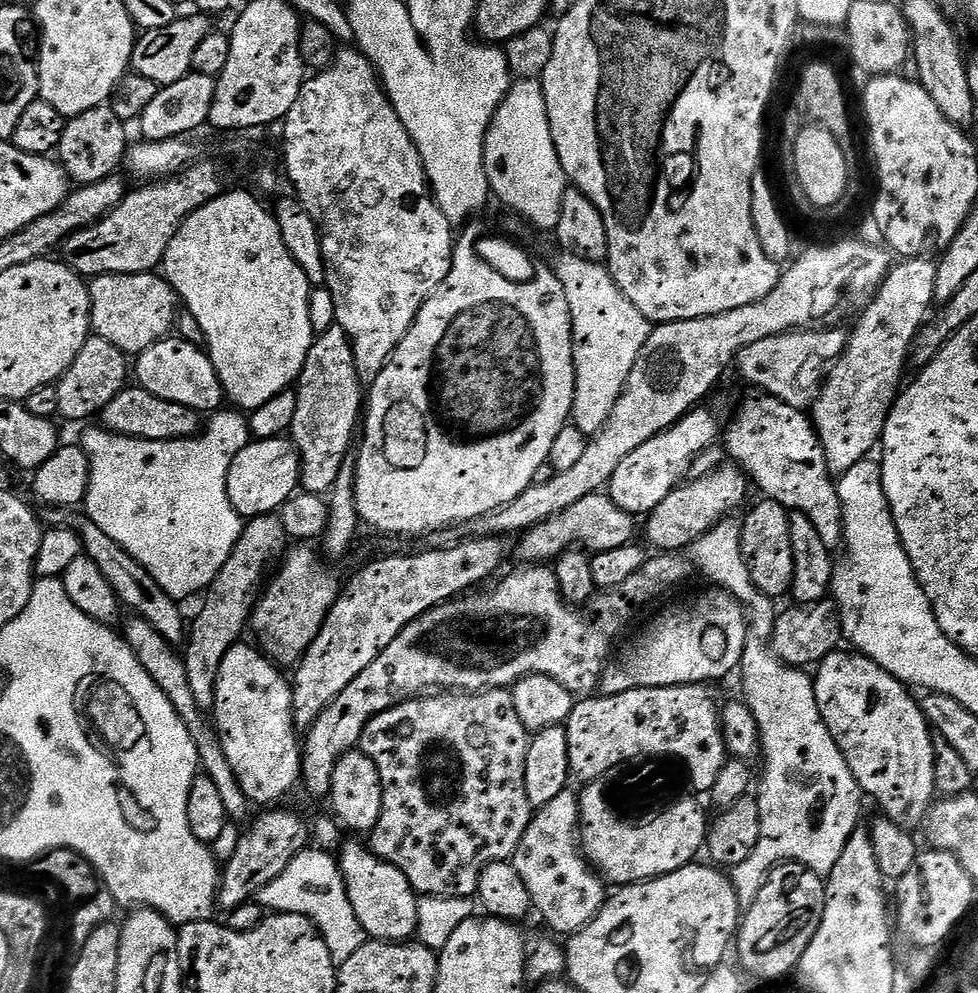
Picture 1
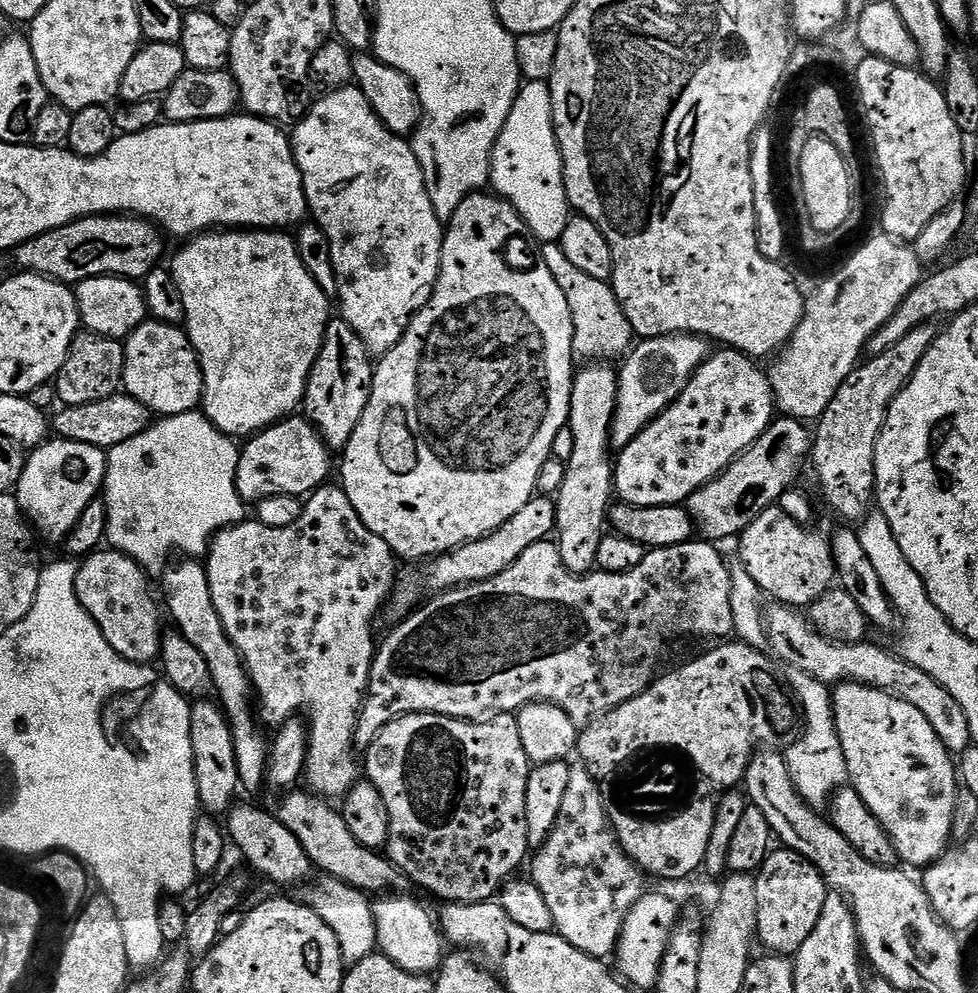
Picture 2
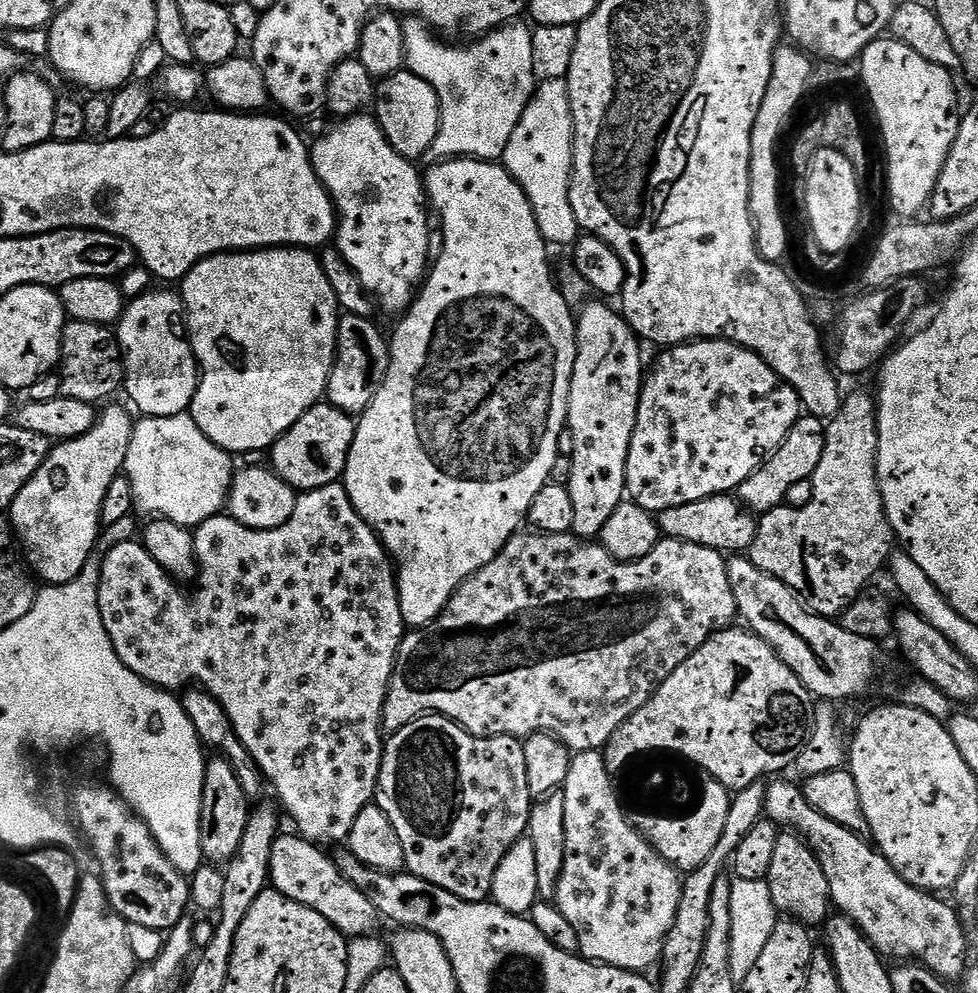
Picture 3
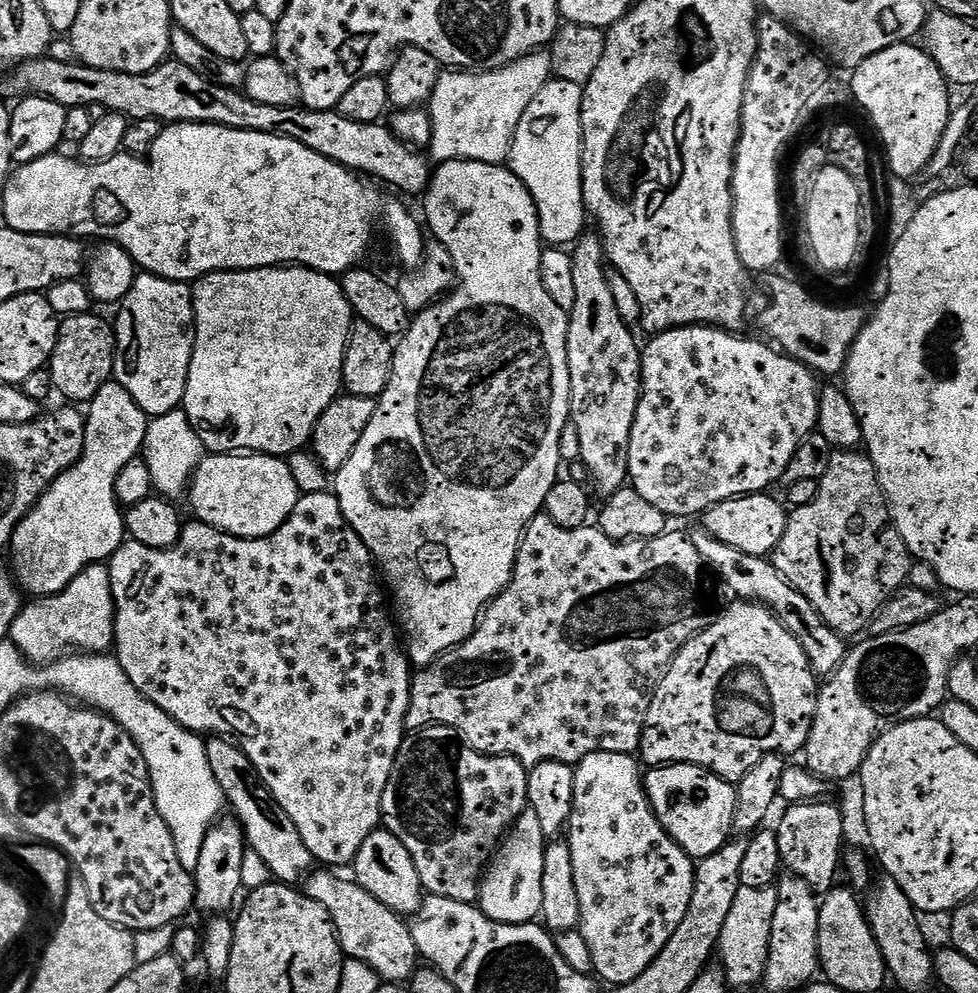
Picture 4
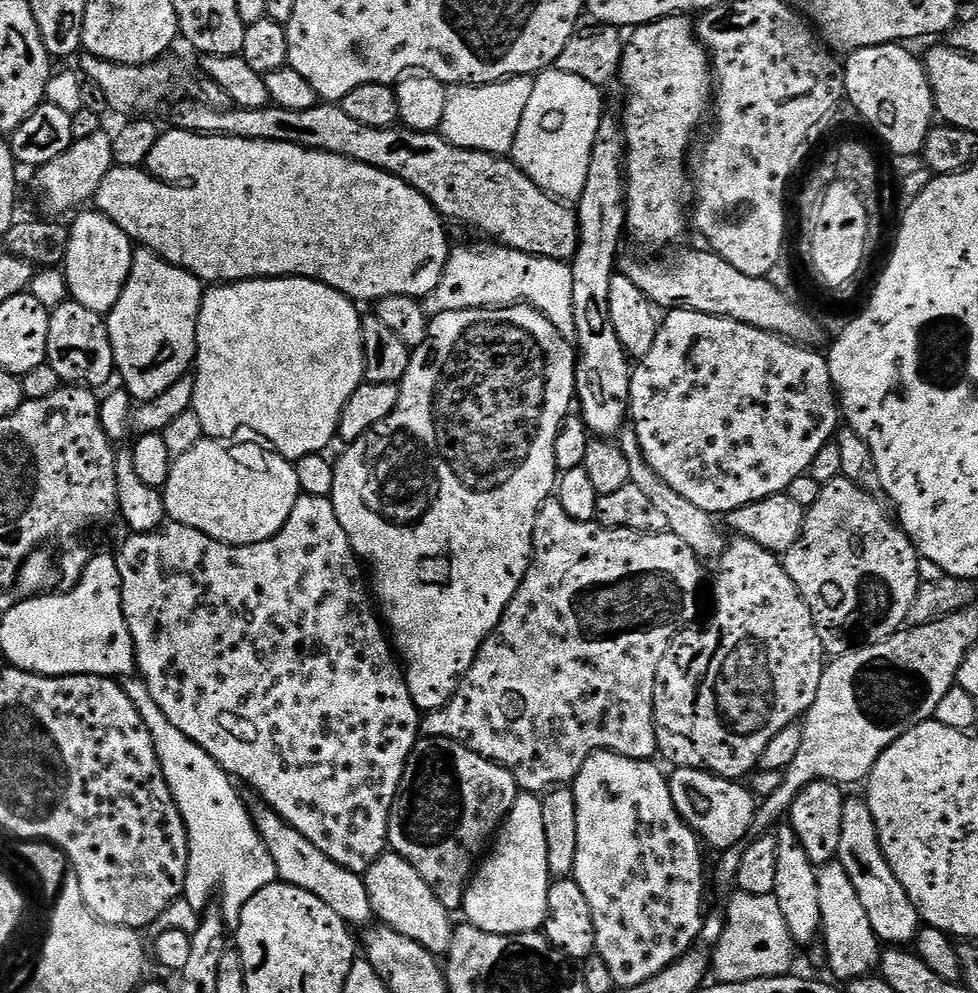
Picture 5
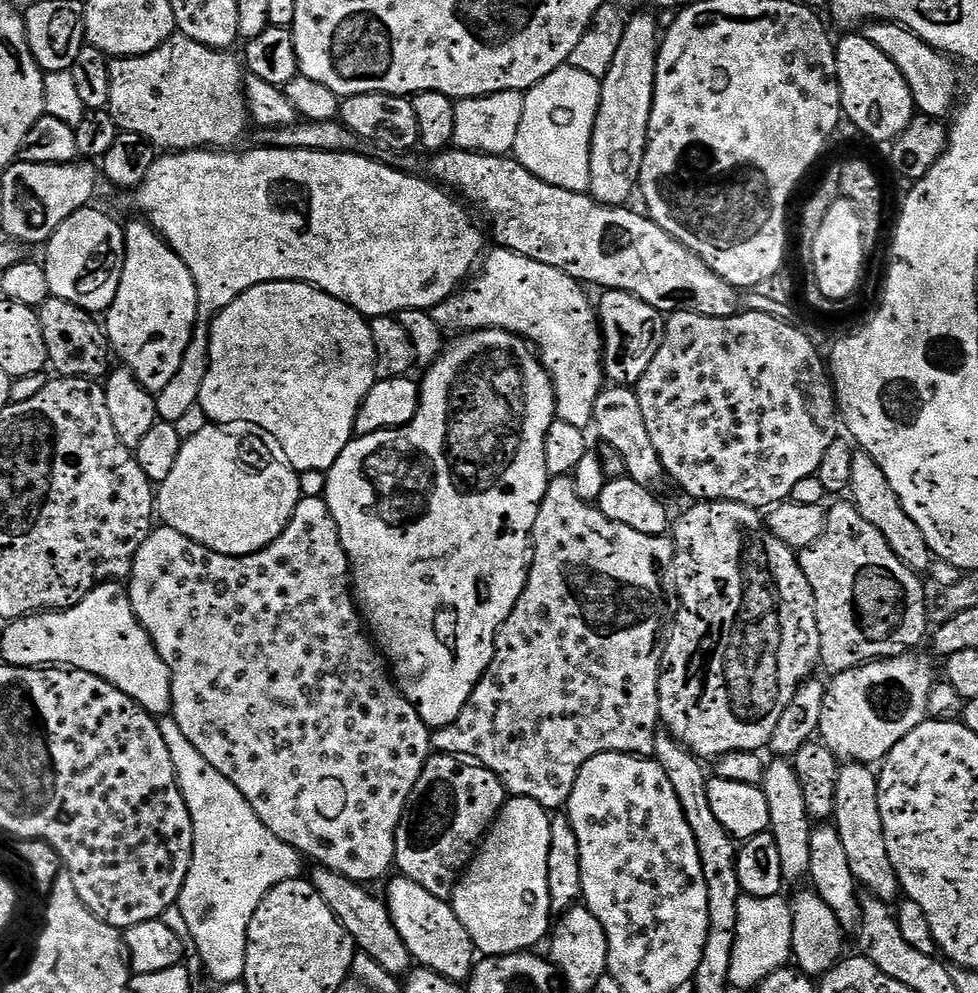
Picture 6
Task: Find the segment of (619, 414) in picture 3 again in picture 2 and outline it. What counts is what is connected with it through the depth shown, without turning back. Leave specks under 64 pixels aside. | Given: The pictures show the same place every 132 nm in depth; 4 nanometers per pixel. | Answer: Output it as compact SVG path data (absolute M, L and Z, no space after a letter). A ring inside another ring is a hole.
M594 362L575 373L570 394L570 410L566 427L574 434L574 454L566 461L560 493L555 493L556 531L554 543L566 562L566 570L584 576L596 568L598 542L606 535L610 505L614 500L614 460L608 454L612 418L620 378L608 362Z

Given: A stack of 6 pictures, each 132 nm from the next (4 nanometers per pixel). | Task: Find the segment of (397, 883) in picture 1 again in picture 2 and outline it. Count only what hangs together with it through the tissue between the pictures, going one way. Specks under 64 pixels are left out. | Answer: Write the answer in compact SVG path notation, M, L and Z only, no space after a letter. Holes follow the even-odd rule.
M384 894L372 905L376 923L376 943L379 951L390 958L399 968L416 976L435 973L444 962L446 941L437 921L408 894ZM380 900L380 901L379 901Z

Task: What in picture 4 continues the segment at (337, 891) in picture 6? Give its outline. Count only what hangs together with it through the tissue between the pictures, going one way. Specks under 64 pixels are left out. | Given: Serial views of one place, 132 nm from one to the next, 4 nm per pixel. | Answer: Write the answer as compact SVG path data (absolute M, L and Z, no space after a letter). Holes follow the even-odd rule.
M212 736L205 743L204 753L230 812L232 808L231 815L242 826L251 855L262 858L269 873L279 883L299 885L313 871L312 855L310 850L306 850L306 842L302 842L302 834L298 834L298 826L290 822L290 814L286 814L286 810L278 806L274 794L270 794L258 770L254 770L254 762L246 758L239 744L222 736Z

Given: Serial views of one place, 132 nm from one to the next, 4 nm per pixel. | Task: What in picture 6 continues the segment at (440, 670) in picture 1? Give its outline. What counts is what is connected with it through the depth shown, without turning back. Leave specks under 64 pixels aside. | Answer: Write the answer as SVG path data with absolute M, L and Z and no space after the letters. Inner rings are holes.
M571 475L549 479L532 535L534 543L530 548L528 585L522 590L504 625L496 632L496 657L482 674L478 686L474 686L474 694L470 694L466 706L462 706L462 714L458 714L450 726L435 729L431 733L430 744L437 753L467 758L489 768L504 783L505 793L530 798L549 810L560 810L567 805L574 782L590 758L603 752L626 752L648 758L656 751L656 733L661 727L658 682L662 659L658 648L656 652L656 639L660 636L660 623L664 620L664 588L660 585L660 567L663 564L664 567L671 565L674 544L668 536L638 534L638 530L630 530L630 526L622 526L622 522L610 522L610 518L606 518L606 514L602 514L595 504L587 504L578 498Z

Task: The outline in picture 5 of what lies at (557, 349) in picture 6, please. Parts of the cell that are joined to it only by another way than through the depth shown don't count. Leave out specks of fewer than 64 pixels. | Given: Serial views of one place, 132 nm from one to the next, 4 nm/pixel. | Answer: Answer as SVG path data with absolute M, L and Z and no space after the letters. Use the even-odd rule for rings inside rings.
M488 246L492 248L456 248L449 251L446 266L442 270L442 278L438 278L438 286L430 290L430 294L422 297L424 312L429 318L438 314L450 314L458 310L474 310L475 308L511 308L518 304L527 304L549 320L569 342L576 339L576 322L574 320L574 274L571 263L563 260L551 260L541 256L531 256L513 248Z

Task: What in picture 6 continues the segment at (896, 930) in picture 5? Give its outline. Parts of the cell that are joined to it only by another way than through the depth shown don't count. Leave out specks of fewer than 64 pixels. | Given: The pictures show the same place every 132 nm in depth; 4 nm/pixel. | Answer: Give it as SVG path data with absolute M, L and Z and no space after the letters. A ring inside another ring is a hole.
M845 763L838 774L834 826L838 830L838 838L842 838L846 858L850 858L850 870L854 870L857 885L863 891L865 888L869 897L892 902L892 899L895 901L901 895L902 889L894 866L890 862L890 854L886 850L882 810L878 806L879 785L877 773L869 765Z

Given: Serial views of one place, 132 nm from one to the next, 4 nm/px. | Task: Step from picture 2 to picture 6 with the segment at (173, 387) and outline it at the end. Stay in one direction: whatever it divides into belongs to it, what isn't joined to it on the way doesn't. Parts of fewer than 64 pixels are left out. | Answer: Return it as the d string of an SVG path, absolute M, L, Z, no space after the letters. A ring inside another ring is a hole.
M136 218L132 225L127 225L124 228L124 269L118 294L106 313L106 331L111 351L120 355L119 363L148 392L160 393L178 373L195 330L196 304L196 283L182 258L178 258L172 247L143 219Z

